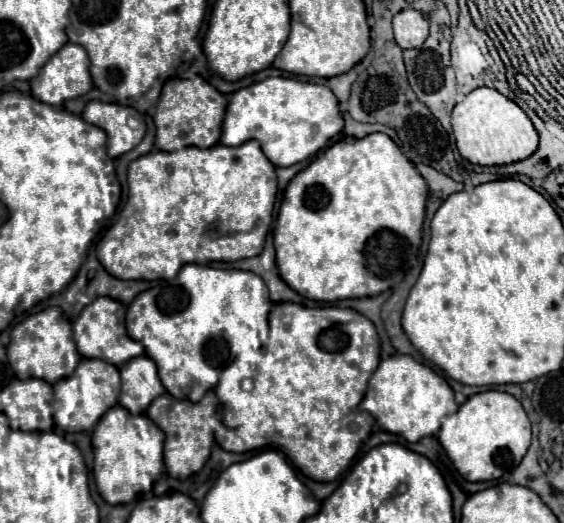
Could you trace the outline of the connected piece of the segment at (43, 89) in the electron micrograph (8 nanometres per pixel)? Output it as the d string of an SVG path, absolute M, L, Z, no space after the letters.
M64 44L46 64L44 68L38 72L36 78L30 80L30 88L32 88L32 96L38 98L40 102L46 102L50 106L62 106L62 102L70 100L70 98L78 98L84 96L90 88L92 88L92 78L90 78L90 60L86 50L82 50L82 46L78 44Z

